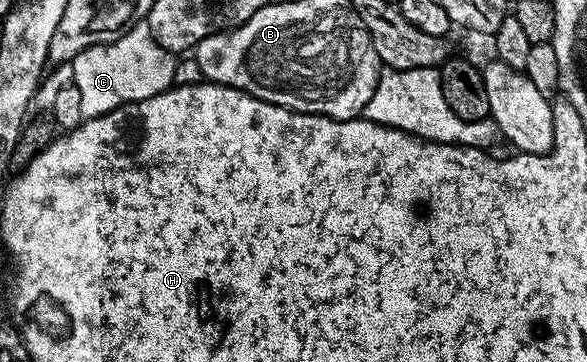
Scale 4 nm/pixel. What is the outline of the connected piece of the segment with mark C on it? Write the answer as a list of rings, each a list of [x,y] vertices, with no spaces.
[[[144,18],[135,21],[128,31],[121,33],[107,45],[94,45],[85,48],[70,63],[72,81],[80,90],[81,114],[85,119],[103,116],[121,104],[142,101],[144,98],[154,97],[158,93],[166,92],[174,83],[176,74],[175,55],[166,52],[155,43],[151,34],[151,27]]]

